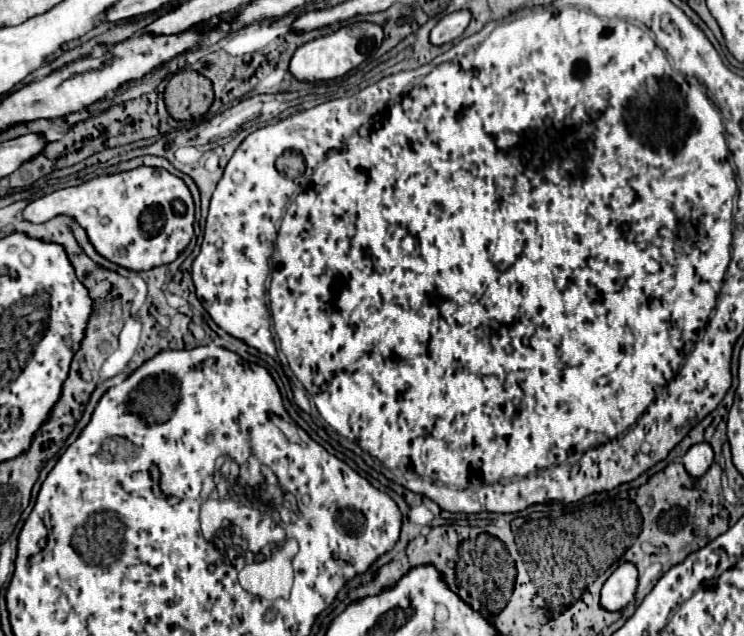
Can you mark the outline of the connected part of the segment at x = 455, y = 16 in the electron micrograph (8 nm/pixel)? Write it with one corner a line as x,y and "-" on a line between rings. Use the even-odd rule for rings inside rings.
461,9
461,11
455,11
451,15
445,15
431,31
431,43
433,45
445,45
445,43
451,43
455,41
457,37
463,35
465,27
469,25
471,21
471,13

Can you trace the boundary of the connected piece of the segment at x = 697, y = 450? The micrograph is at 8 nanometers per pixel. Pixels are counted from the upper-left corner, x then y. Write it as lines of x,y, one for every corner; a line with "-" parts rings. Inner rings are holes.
707,443
693,445
683,457
683,465
691,477
705,475
707,469
711,467
711,463
713,463
713,449

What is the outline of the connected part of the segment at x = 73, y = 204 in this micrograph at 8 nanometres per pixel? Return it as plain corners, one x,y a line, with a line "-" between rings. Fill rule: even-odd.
137,167
127,173
103,175
85,181
77,187
59,189
51,195
33,201
23,211
23,217
31,223
45,223
53,215
73,215
77,223
85,229
91,245
97,249
101,257
131,271
149,271
153,267
173,263
193,237
193,197
187,185
169,171
153,167

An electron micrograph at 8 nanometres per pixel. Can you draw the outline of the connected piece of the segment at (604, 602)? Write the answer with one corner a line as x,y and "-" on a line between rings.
623,563
605,581
601,589
601,607
605,611
621,611
633,599
637,587
637,569
631,563

